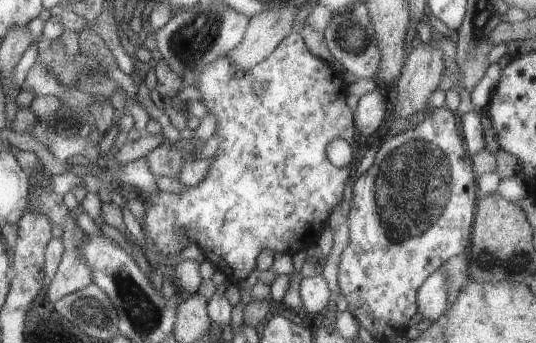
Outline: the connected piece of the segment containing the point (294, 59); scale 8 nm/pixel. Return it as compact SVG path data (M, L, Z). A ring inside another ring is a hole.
M291 32L269 58L263 60L257 66L253 66L251 70L245 70L245 72L241 72L237 66L233 66L229 62L227 55L219 56L211 66L205 66L203 72L199 72L199 76L195 80L195 87L201 92L202 104L207 107L207 114L213 114L217 118L216 131L221 140L214 155L215 160L211 162L211 168L209 168L207 176L197 186L189 186L185 190L181 190L179 194L161 191L155 196L143 198L145 218L143 218L143 224L141 224L141 227L143 227L142 232L147 238L153 240L153 249L165 257L181 254L186 248L187 240L191 243L194 242L201 249L205 260L209 260L216 270L224 273L229 282L239 284L245 281L249 274L257 268L257 258L264 249L291 254L295 251L307 251L317 245L319 237L325 229L325 224L329 222L331 210L345 198L345 186L347 186L348 179L353 175L349 165L343 167L334 166L327 158L326 149L329 142L332 142L335 138L345 139L349 142L357 138L358 133L353 121L354 114L351 112L351 108L347 106L347 84L340 73L333 65L327 64L325 60L311 54L305 45L305 40L301 38L301 34L295 32Z

